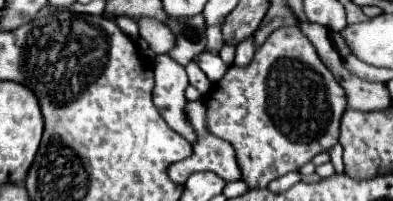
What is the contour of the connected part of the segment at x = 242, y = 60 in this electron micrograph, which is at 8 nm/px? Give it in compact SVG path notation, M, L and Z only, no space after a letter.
M248 37L244 41L240 41L238 49L236 49L236 59L234 63L236 65L248 65L252 61L252 55L256 51L256 45L254 45L254 37Z

